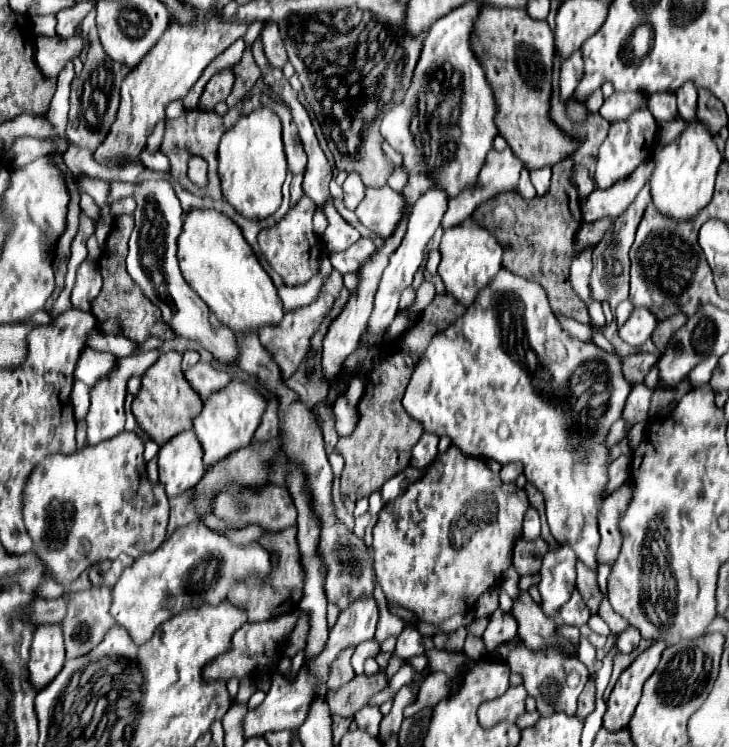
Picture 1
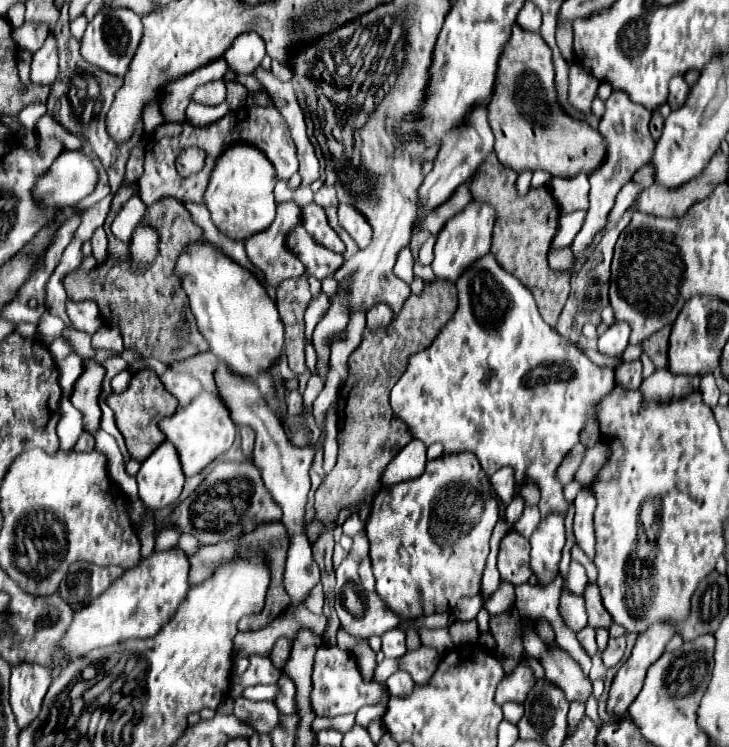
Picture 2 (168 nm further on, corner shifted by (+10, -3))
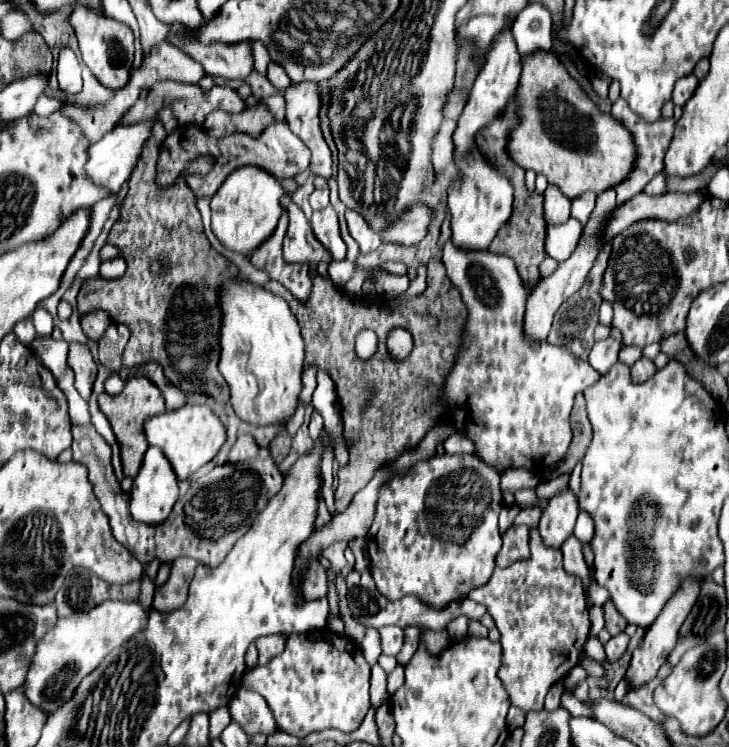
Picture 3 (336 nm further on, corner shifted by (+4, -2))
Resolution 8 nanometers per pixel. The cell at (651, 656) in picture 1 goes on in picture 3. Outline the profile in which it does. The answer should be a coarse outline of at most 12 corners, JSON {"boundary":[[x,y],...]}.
{"boundary":[[701,579],[683,587],[647,629],[627,671],[635,689],[655,679],[699,597]]}

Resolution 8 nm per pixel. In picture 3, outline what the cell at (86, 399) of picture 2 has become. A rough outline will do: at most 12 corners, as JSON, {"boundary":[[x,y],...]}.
{"boundary":[[69,343],[67,363],[75,387],[89,399],[97,365],[87,347]]}

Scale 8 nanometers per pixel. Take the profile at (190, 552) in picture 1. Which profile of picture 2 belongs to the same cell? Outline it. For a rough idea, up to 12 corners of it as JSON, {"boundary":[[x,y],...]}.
{"boundary":[[155,550],[75,612],[67,660],[155,636],[191,588],[189,556]]}

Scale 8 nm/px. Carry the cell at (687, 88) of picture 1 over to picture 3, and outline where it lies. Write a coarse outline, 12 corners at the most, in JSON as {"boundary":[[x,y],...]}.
{"boundary":[[695,75],[679,79],[673,89],[673,103],[683,107],[695,93]]}

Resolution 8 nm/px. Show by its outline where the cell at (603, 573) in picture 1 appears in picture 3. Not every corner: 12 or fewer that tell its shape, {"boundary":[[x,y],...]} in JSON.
{"boundary":[[579,513],[573,535],[581,543],[593,537],[593,521]]}

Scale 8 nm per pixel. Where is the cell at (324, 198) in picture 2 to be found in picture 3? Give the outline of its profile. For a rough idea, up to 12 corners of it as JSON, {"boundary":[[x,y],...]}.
{"boundary":[[315,189],[309,197],[311,207],[325,209],[329,205],[329,189]]}

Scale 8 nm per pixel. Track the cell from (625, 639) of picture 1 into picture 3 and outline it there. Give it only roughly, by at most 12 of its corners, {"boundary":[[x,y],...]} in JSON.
{"boundary":[[625,633],[605,643],[607,661],[617,661],[629,643]]}

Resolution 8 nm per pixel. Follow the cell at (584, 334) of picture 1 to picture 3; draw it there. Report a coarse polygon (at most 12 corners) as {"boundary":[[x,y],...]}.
{"boundary":[[623,347],[621,361],[633,365],[643,357],[641,347]]}

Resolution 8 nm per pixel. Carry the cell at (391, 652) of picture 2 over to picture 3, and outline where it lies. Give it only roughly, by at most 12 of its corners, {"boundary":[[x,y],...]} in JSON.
{"boundary":[[383,627],[383,655],[397,655],[403,647],[403,629]]}

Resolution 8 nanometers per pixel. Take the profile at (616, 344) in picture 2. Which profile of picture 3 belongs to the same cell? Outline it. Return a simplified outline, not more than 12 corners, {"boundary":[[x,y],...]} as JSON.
{"boundary":[[597,341],[587,357],[599,375],[617,363],[621,343]]}

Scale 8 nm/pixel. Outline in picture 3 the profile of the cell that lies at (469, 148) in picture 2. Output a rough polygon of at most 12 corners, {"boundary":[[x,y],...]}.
{"boundary":[[511,27],[495,35],[453,133],[455,157],[505,109],[521,75]]}

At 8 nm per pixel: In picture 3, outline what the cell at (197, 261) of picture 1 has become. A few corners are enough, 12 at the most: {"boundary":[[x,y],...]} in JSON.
{"boundary":[[221,293],[219,371],[237,417],[287,423],[305,347],[287,303]]}

